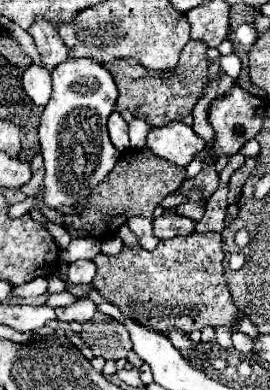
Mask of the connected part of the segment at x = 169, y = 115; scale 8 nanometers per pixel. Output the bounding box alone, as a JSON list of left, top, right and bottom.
[104,39,208,127]

